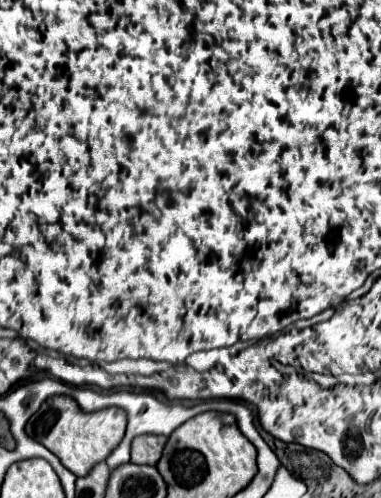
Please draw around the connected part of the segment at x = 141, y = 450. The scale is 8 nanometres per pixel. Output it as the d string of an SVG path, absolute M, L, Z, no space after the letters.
M140 435L132 443L132 463L136 465L156 465L162 457L162 449L168 437L164 435Z

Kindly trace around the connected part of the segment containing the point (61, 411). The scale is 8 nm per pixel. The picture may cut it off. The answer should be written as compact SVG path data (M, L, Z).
M62 395L46 399L26 423L26 433L44 447L48 447L60 459L60 463L78 477L88 475L96 463L104 461L118 447L124 437L124 431L126 413L122 409L108 407L96 413L84 413L72 397Z

